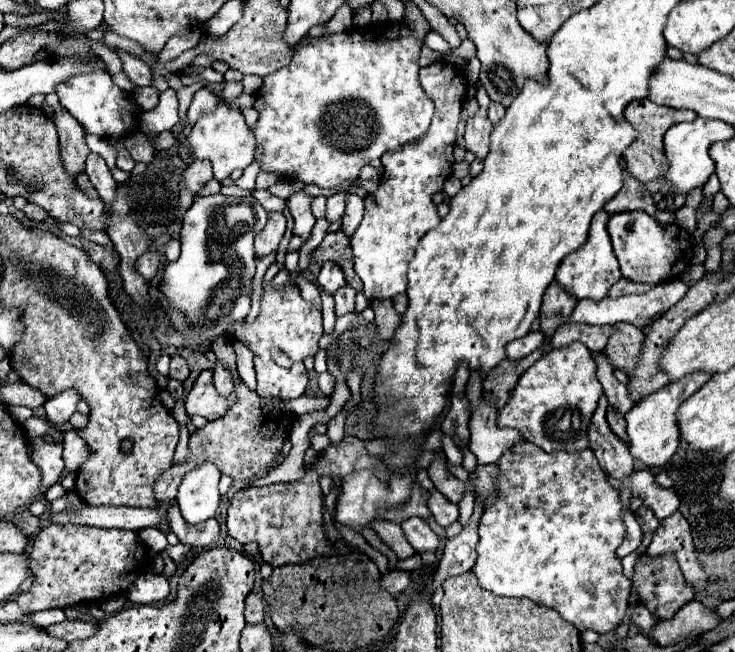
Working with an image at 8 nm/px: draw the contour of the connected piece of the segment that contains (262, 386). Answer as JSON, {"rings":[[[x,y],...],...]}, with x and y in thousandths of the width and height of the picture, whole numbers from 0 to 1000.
{"rings":[[[365,439],[354,463],[351,488],[335,500],[332,491],[313,503],[318,515],[335,521],[346,540],[346,561],[354,607],[384,607],[386,613],[408,610],[416,598],[419,574],[414,549],[433,540],[433,521],[438,518],[438,482],[419,466],[403,439]]]}

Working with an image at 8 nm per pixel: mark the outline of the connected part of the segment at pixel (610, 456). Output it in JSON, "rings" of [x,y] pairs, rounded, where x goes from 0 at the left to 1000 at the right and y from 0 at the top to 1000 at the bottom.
{"rings":[[[819,607],[805,638],[805,653],[800,666],[803,687],[814,702],[819,721],[830,727],[835,736],[849,739],[863,727],[863,702],[857,699],[852,681],[846,681],[841,669],[830,660],[824,647],[824,629],[827,629],[827,617],[824,617],[824,607]]]}

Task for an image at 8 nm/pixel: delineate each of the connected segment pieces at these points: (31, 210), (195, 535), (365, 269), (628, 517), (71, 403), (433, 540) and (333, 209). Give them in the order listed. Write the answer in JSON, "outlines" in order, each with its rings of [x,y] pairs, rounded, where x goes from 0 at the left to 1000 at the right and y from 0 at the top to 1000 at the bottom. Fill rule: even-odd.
{"outlines":[[[[38,310],[38,313],[33,316],[33,328],[35,328],[35,334],[41,334],[41,337],[49,337],[49,340],[57,340],[57,337],[65,331],[60,319],[54,319],[54,316],[44,313],[44,310]]],[[[239,767],[231,770],[229,801],[231,801],[231,813],[242,822],[242,828],[259,840],[280,840],[291,834],[299,819],[299,807],[294,798],[280,798],[275,804],[253,804],[245,791]]],[[[596,92],[580,104],[571,104],[571,129],[593,163],[588,190],[577,212],[550,221],[550,227],[541,233],[525,233],[520,239],[522,264],[514,291],[495,304],[498,328],[476,365],[482,417],[495,433],[495,451],[501,463],[536,457],[539,451],[552,448],[552,402],[563,393],[569,368],[599,340],[588,298],[601,291],[601,282],[612,270],[618,252],[615,230],[626,187],[626,156],[631,153],[634,141],[634,123],[620,101]]],[[[852,782],[852,785],[846,788],[846,798],[849,798],[849,804],[852,804],[852,822],[849,822],[846,834],[844,834],[841,844],[838,844],[838,850],[841,850],[844,859],[846,859],[849,853],[860,850],[860,847],[873,834],[873,813],[871,813],[871,804],[868,804],[863,785]]],[[[87,598],[79,607],[65,610],[60,620],[65,647],[71,647],[71,650],[90,647],[103,632],[106,617],[109,617],[109,604],[103,598]]],[[[555,794],[547,804],[547,810],[550,810],[550,819],[552,819],[552,828],[561,834],[561,840],[569,850],[574,850],[580,844],[585,844],[585,847],[596,844],[599,828],[574,794]]],[[[460,294],[460,298],[454,298],[454,301],[446,304],[444,337],[457,340],[460,334],[465,334],[465,328],[468,328],[468,316],[471,316],[471,301],[473,301],[473,294]]]]}

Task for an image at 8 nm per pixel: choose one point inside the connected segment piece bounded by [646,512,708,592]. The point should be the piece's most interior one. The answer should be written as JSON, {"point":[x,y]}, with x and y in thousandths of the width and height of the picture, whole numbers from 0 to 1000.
{"point":[916,822]}

